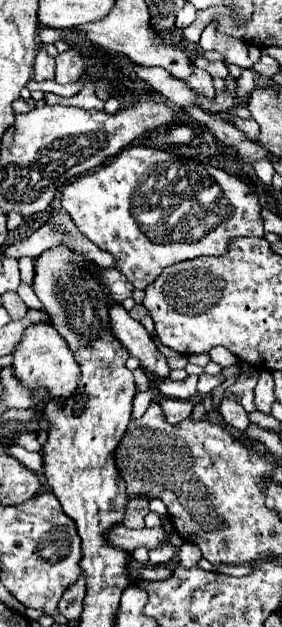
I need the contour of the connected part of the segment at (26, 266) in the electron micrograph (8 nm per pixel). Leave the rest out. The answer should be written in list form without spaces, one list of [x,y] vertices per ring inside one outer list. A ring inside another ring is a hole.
[[[20,258],[20,274],[22,274],[22,282],[32,284],[32,278],[34,278],[34,262],[32,262],[32,258]]]

